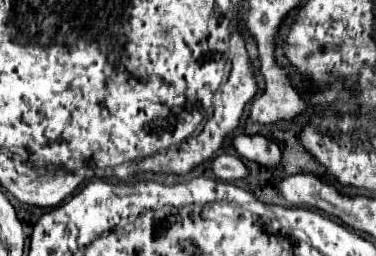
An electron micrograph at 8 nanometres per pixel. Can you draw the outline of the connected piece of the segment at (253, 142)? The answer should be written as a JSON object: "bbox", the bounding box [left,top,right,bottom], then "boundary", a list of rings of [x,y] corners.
{"bbox":[231,134,281,168],"boundary":[[[237,134],[237,136],[233,136],[231,142],[233,142],[233,148],[239,152],[239,156],[243,156],[247,160],[253,160],[253,162],[259,162],[259,164],[265,164],[271,168],[275,168],[281,160],[279,146],[261,134],[253,134],[253,136]]]}

